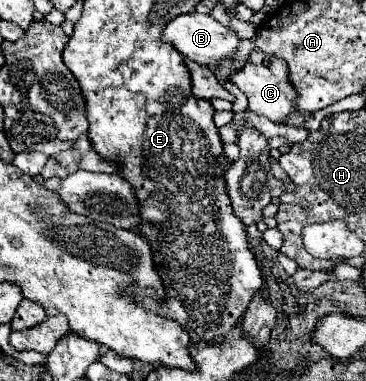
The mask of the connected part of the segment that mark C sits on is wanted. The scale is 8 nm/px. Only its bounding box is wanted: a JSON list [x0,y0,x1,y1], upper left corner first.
[232,58,298,124]

